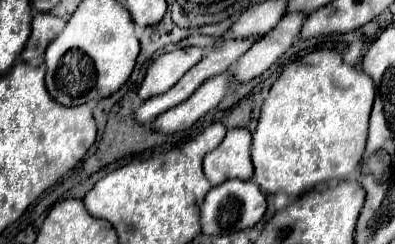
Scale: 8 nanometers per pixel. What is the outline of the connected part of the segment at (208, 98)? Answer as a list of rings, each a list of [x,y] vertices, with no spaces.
[[[223,72],[219,76],[205,80],[183,104],[163,112],[163,116],[159,116],[151,124],[151,128],[159,130],[159,132],[179,132],[179,130],[189,128],[203,114],[207,114],[211,108],[215,108],[233,84],[235,84],[235,80],[233,80],[231,72]]]

